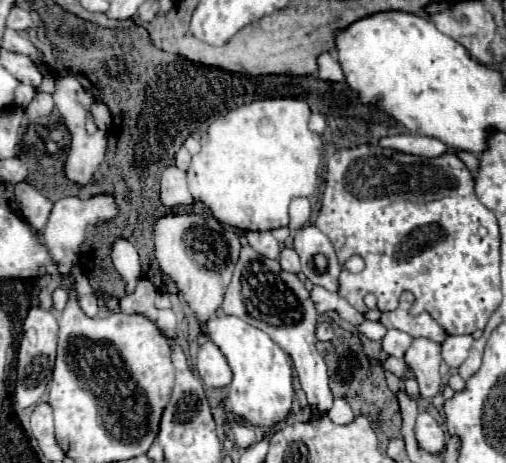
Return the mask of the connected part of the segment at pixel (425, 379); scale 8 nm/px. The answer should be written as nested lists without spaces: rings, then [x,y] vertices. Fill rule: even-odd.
[[[413,339],[411,347],[405,353],[407,365],[413,369],[415,379],[419,383],[421,397],[431,399],[441,391],[441,345],[431,339]]]

